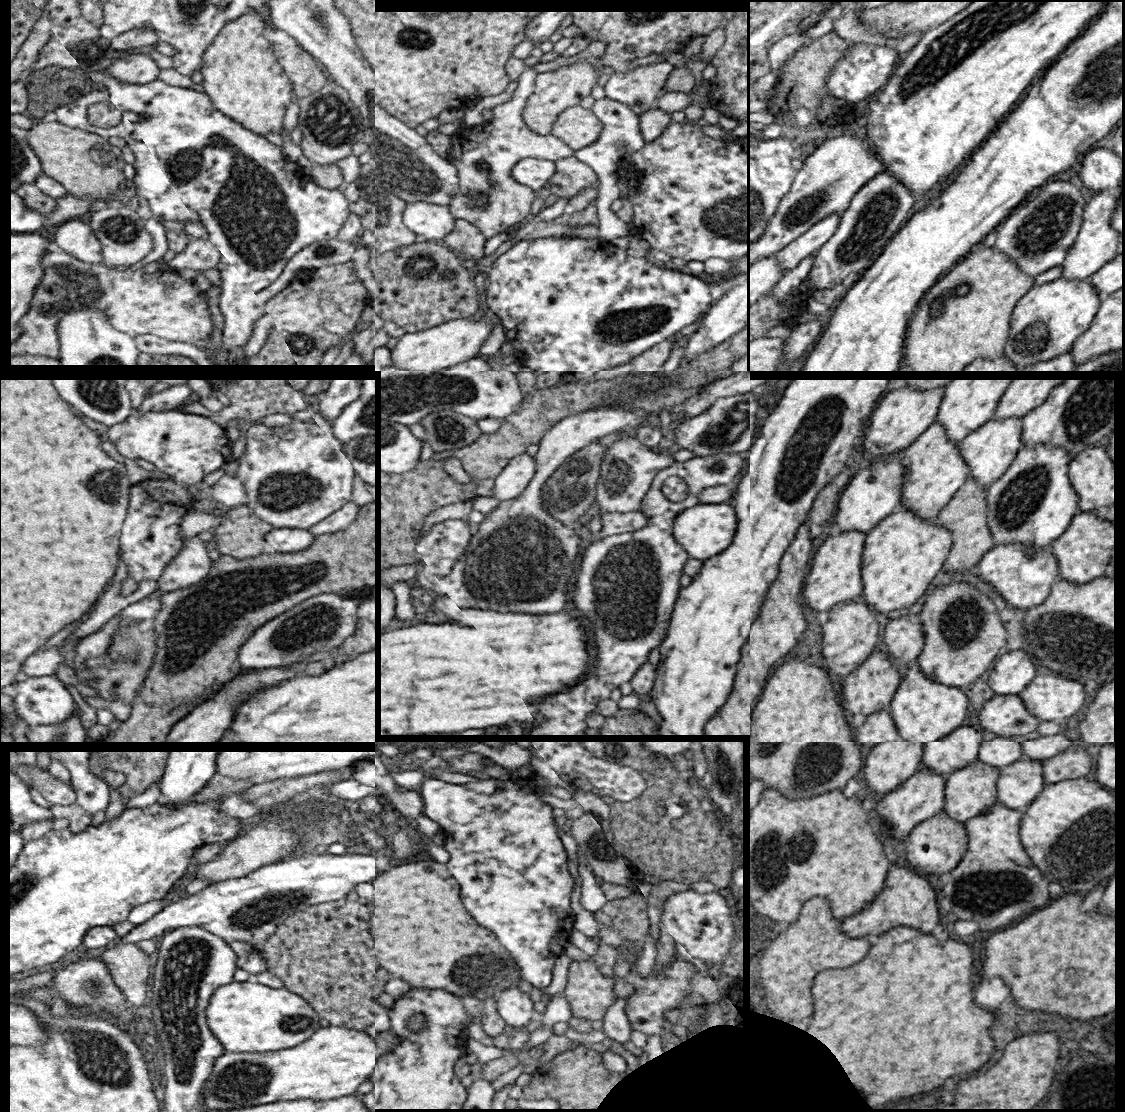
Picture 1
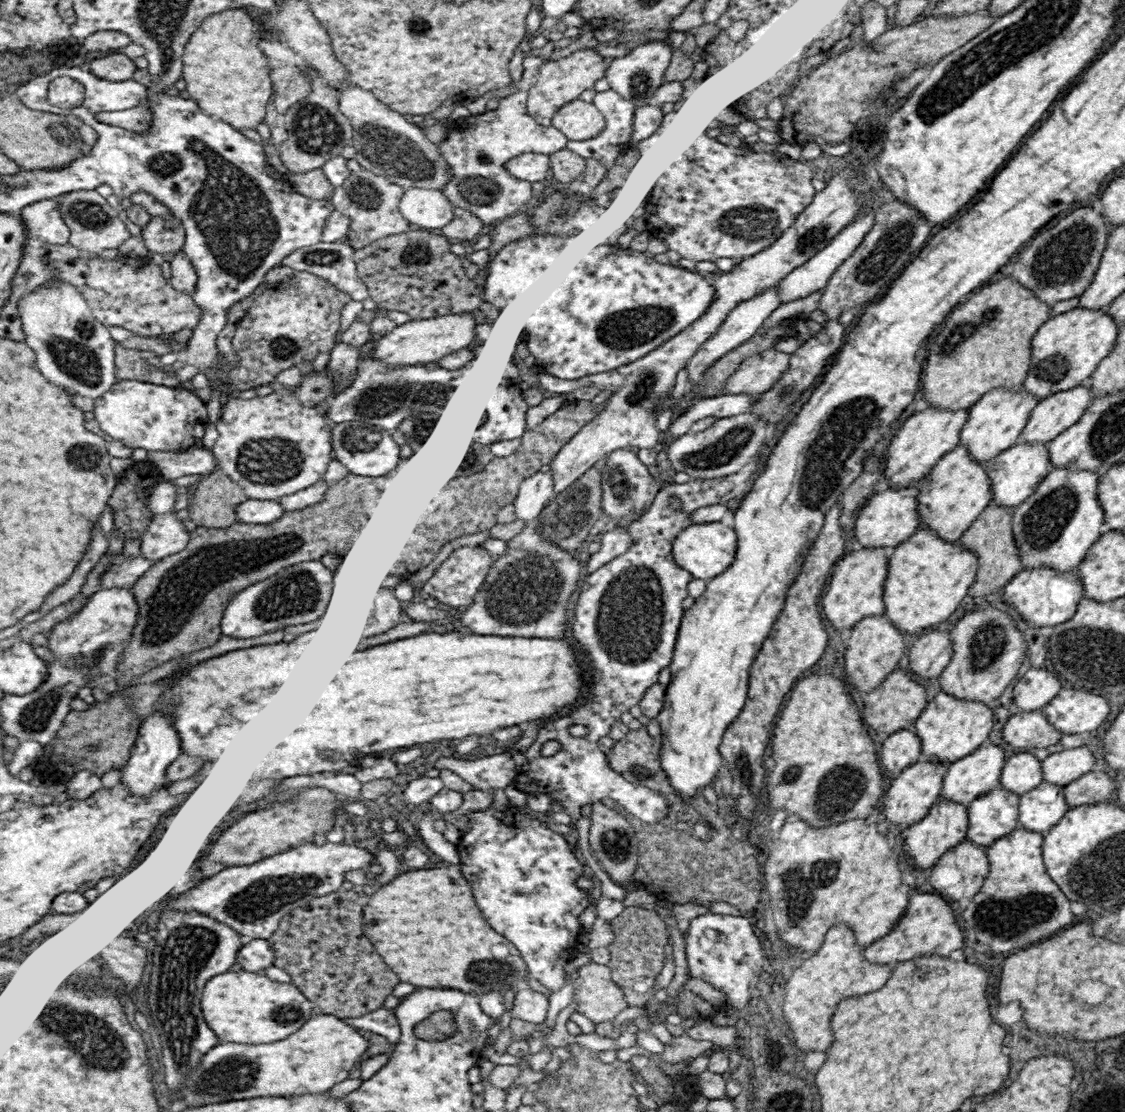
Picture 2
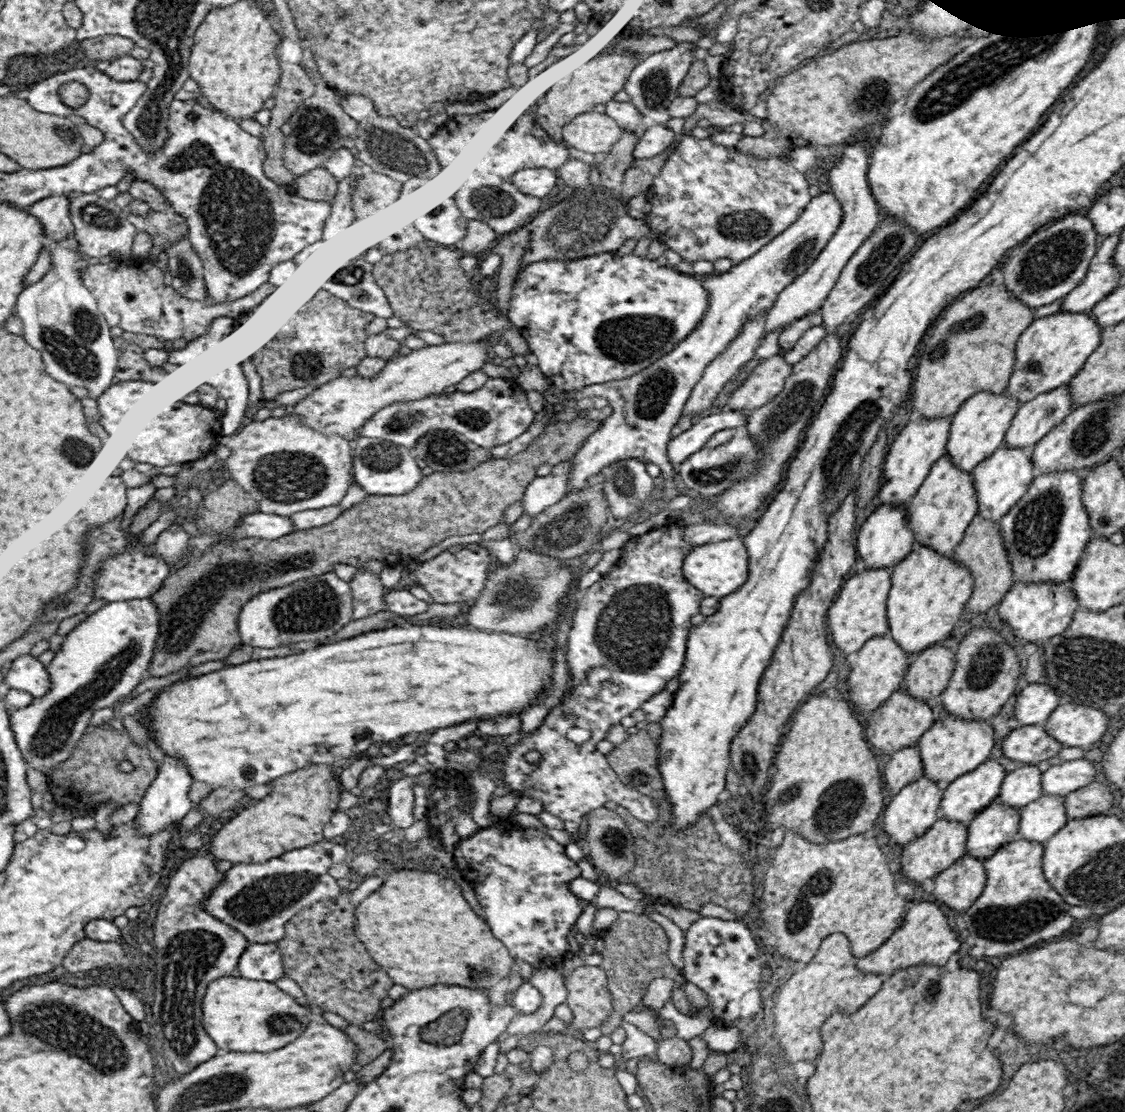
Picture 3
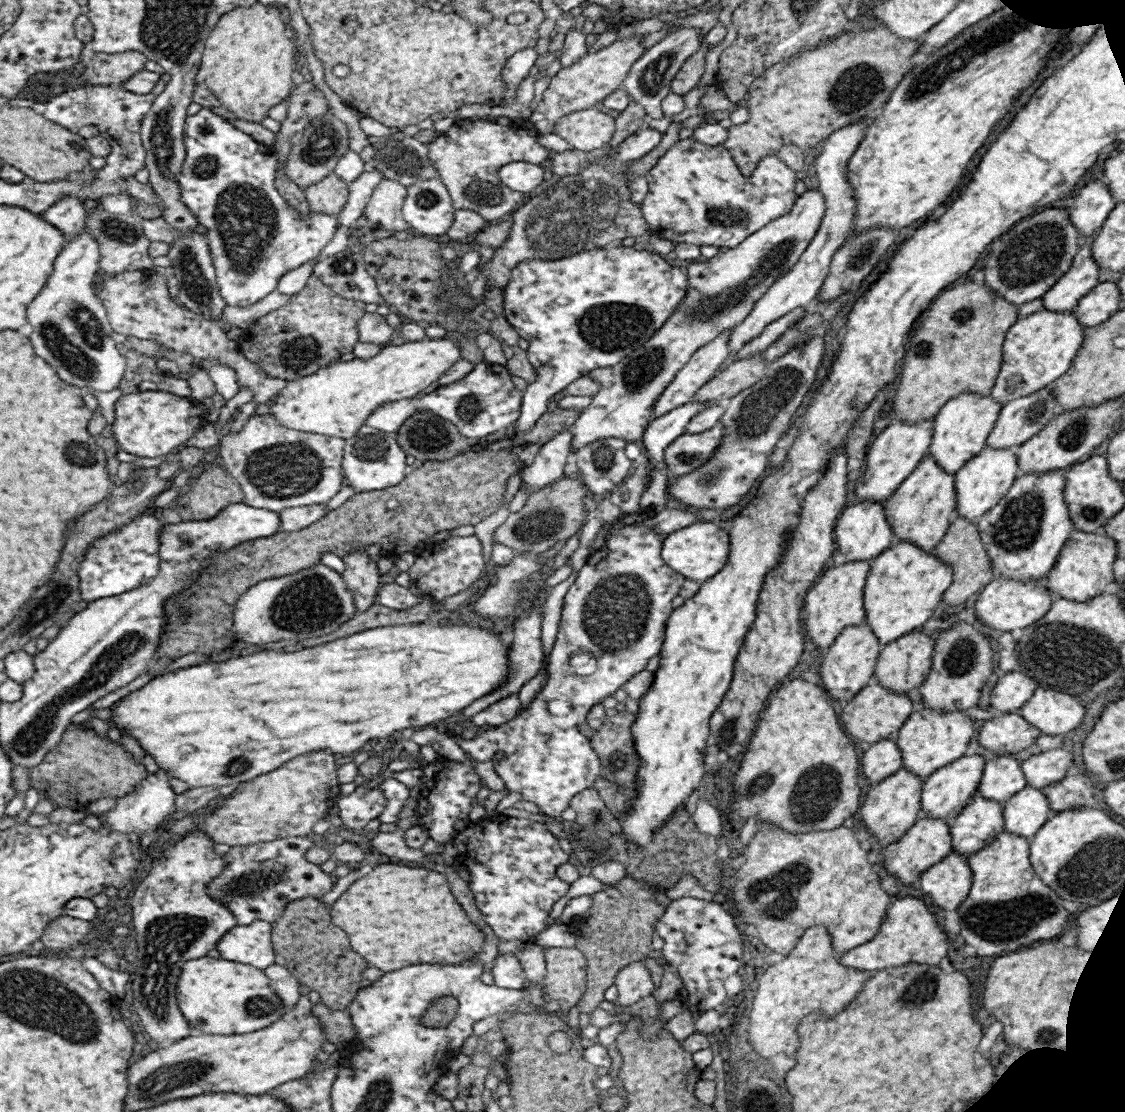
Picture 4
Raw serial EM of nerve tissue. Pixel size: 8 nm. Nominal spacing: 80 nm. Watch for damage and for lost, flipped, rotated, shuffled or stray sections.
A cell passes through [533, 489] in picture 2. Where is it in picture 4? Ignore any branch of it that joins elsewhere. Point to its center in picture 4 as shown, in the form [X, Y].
[555, 454]

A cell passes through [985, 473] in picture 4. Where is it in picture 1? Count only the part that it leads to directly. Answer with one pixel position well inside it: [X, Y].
[989, 452]

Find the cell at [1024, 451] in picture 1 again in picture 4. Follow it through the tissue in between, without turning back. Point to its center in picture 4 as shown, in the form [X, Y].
[1022, 534]

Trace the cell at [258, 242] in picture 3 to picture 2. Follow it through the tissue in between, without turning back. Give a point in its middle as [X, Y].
[240, 222]

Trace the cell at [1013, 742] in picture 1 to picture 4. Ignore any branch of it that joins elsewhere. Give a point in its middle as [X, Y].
[1002, 778]

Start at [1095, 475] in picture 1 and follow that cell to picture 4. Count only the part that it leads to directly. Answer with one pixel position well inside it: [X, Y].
[1092, 498]

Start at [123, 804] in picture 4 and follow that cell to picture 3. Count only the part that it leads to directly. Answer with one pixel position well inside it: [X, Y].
[169, 799]

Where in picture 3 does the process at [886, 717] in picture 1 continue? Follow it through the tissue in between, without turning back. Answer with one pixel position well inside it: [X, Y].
[902, 768]

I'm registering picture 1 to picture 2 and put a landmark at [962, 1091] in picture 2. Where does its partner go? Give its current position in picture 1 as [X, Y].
[939, 1075]

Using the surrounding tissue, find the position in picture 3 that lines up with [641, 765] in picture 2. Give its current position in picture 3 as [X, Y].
[645, 772]

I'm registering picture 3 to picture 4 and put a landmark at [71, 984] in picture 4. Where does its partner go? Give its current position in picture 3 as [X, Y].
[93, 1006]

